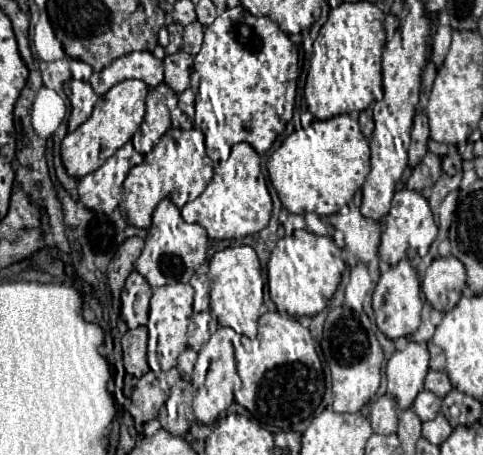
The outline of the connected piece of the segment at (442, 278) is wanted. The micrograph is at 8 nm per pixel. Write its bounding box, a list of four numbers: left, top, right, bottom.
[421,257,465,313]

